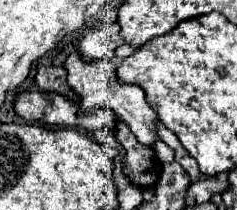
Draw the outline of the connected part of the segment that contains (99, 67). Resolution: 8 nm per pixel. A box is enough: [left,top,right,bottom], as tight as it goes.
[65,51,157,145]

